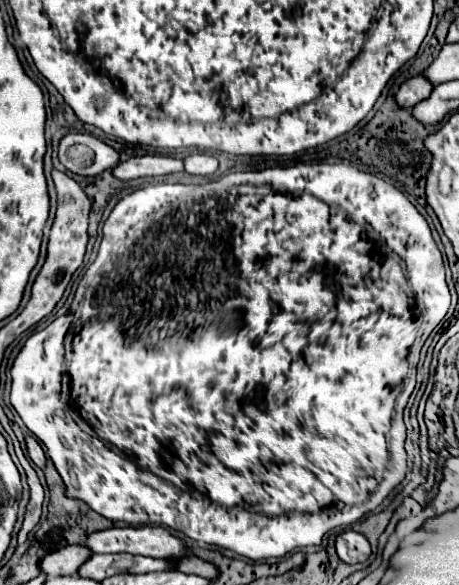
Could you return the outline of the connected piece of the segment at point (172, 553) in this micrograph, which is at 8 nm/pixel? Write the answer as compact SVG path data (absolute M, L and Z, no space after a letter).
M112 527L86 535L84 545L92 553L130 553L156 559L186 555L184 543L162 527Z

